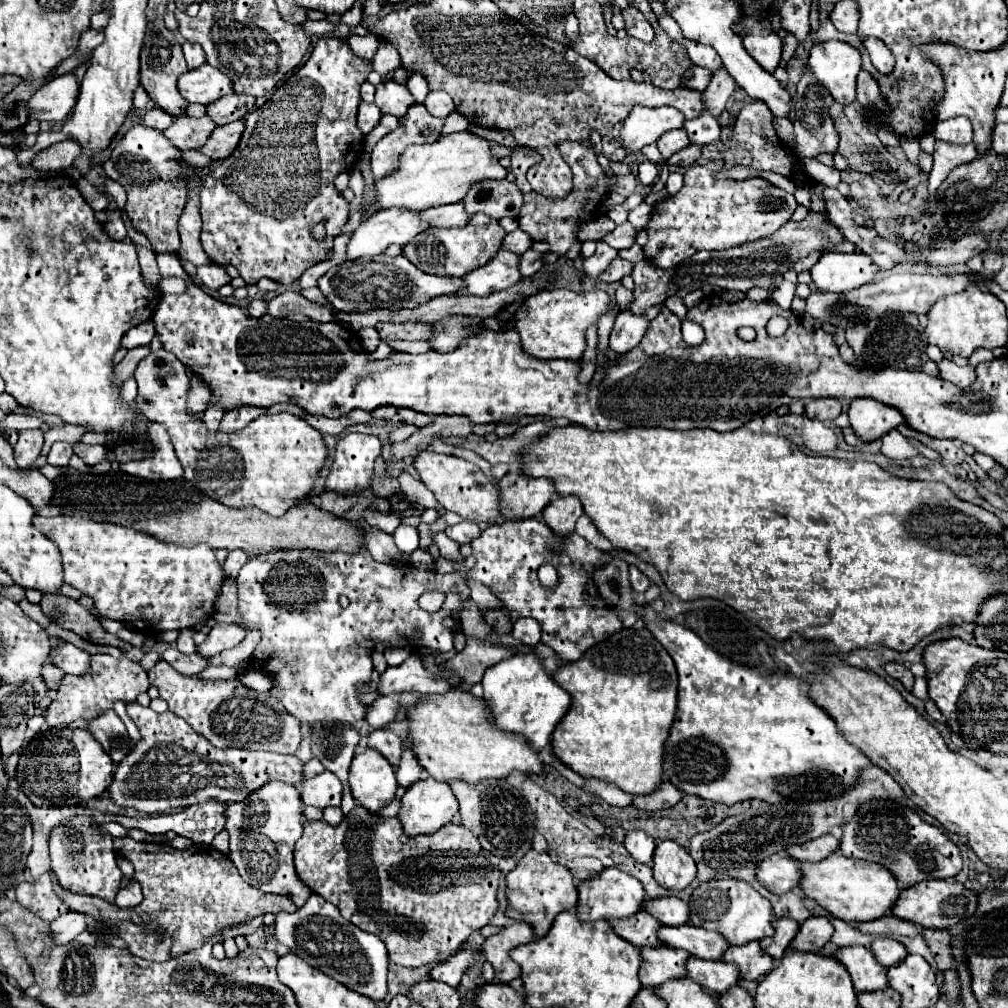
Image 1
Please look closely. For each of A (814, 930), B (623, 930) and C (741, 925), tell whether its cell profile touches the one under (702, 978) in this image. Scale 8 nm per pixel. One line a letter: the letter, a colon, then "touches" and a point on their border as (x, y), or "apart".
A: apart
B: apart
C: apart

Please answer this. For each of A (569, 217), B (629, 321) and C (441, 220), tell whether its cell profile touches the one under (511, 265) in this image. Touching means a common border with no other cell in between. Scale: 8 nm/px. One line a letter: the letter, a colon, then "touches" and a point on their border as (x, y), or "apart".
A: apart
B: apart
C: apart

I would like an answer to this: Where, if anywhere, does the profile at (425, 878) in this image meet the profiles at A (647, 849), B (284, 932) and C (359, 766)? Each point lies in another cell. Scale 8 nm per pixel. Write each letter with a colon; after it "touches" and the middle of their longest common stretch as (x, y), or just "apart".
A: apart
B: touches (354, 924)
C: touches (366, 809)

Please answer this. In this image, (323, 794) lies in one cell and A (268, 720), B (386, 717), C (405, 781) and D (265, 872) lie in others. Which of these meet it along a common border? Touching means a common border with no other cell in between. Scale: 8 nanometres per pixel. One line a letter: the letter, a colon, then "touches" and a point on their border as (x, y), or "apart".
A: apart
B: apart
C: apart
D: touches (301, 799)

